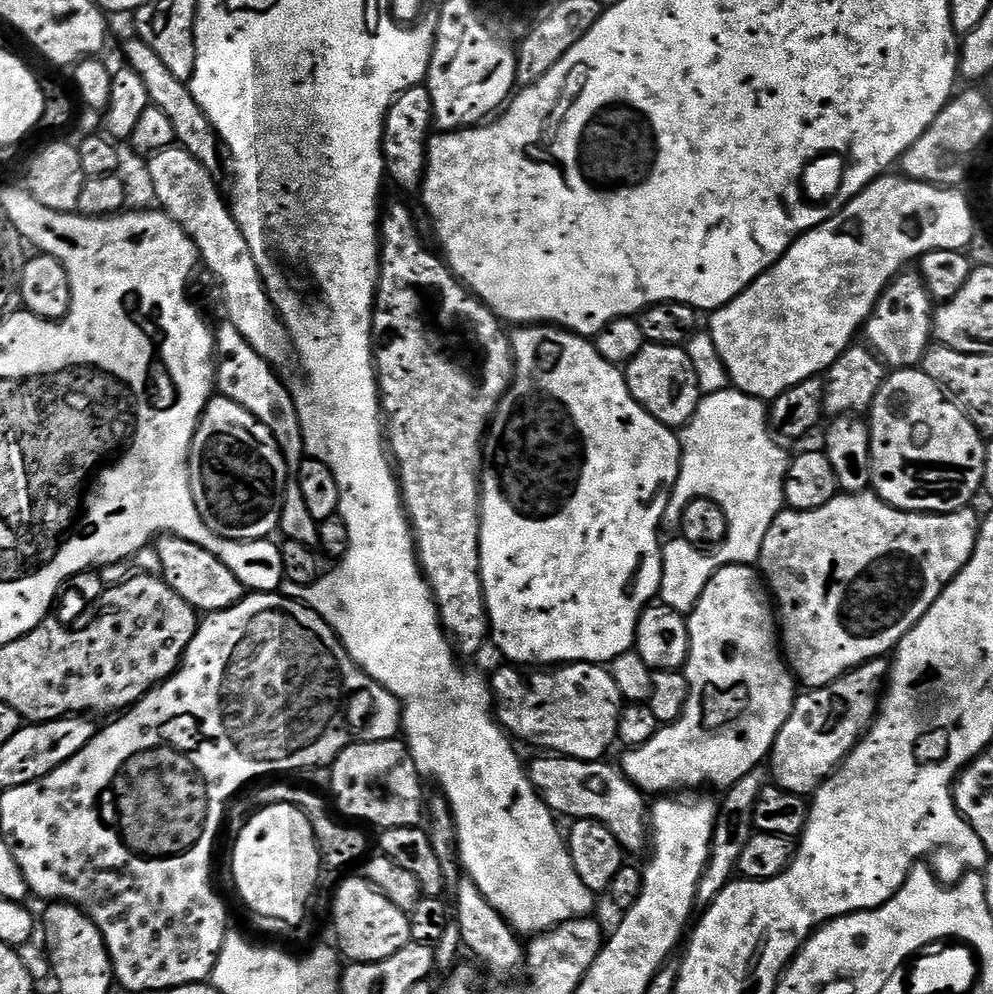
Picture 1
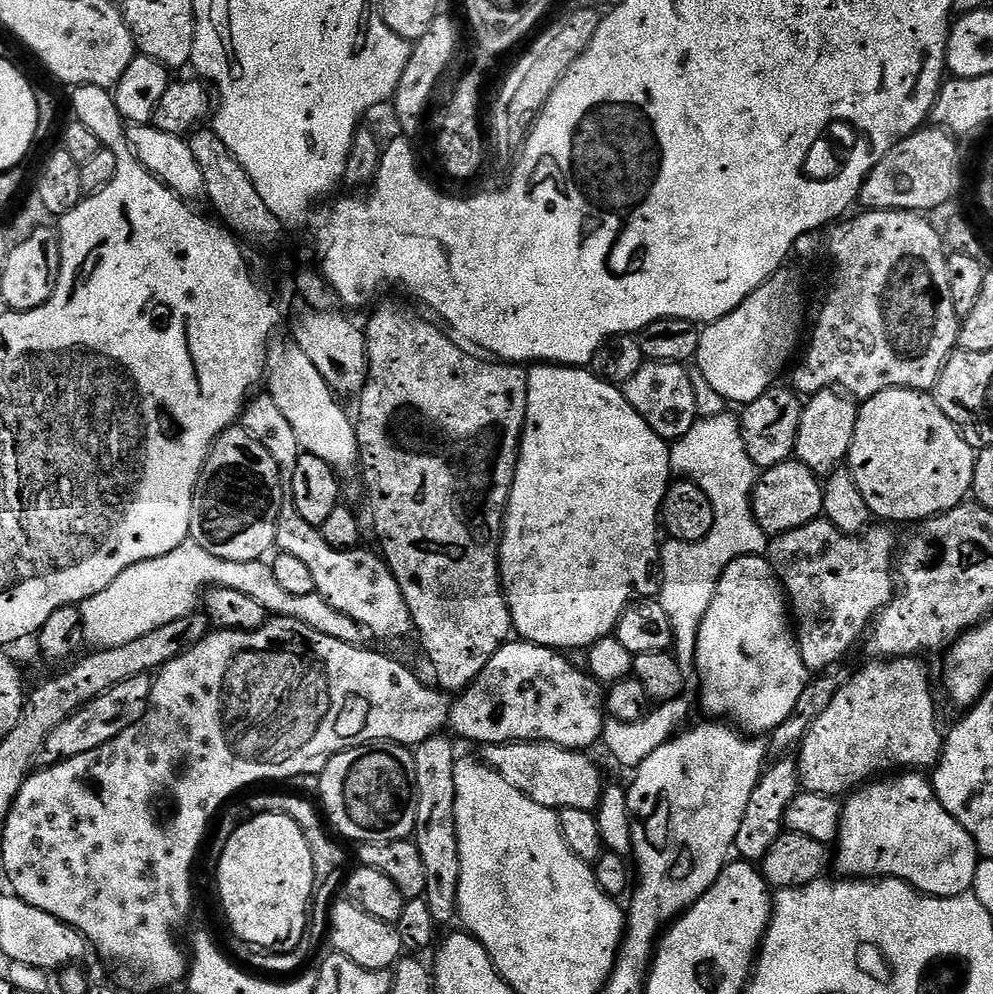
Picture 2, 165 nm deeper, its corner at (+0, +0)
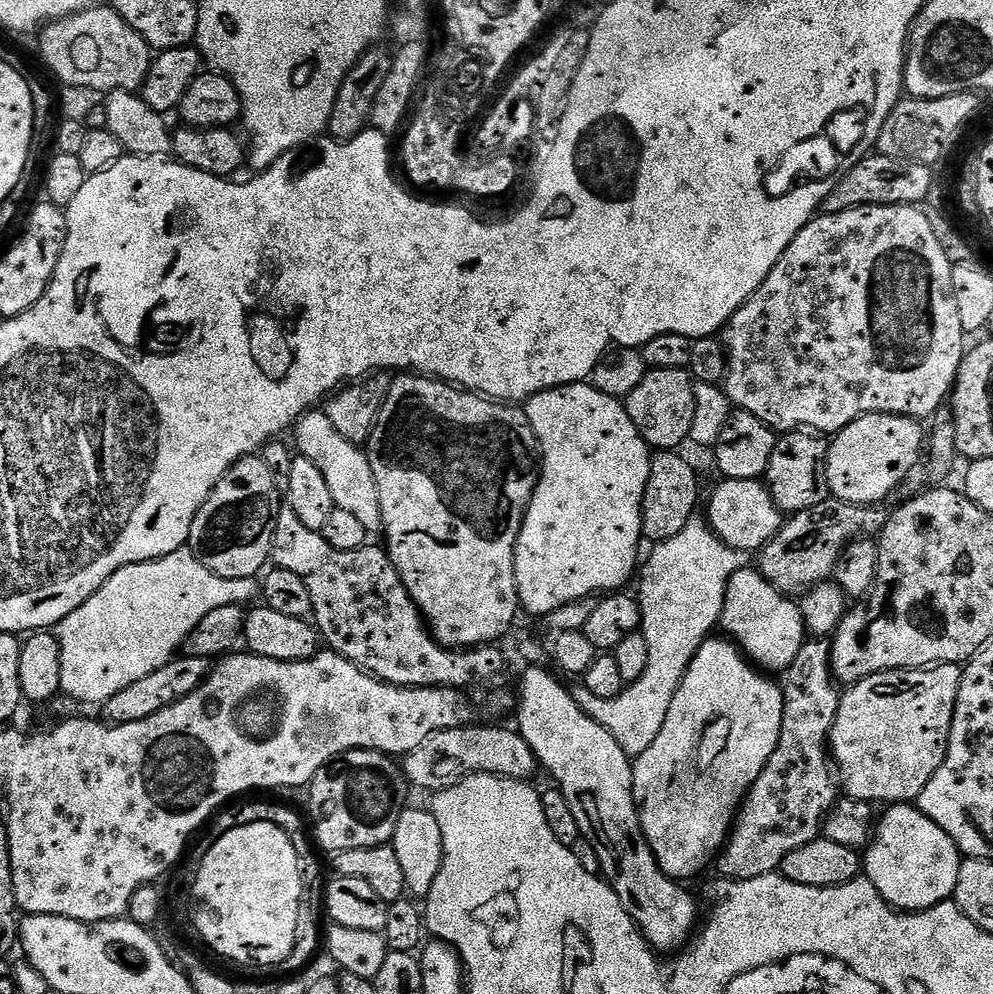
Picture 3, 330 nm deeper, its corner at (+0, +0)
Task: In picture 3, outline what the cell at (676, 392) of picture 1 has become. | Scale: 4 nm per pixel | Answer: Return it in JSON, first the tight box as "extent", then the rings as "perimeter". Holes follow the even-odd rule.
{"extent":[623,368,696,450],"perimeter":[[[654,368],[648,371],[646,378],[642,378],[642,382],[638,382],[636,389],[623,401],[625,410],[630,414],[634,426],[640,431],[640,437],[648,443],[649,448],[653,450],[676,450],[681,447],[679,444],[683,440],[687,441],[691,437],[694,426],[695,389],[696,384],[691,371]]]}

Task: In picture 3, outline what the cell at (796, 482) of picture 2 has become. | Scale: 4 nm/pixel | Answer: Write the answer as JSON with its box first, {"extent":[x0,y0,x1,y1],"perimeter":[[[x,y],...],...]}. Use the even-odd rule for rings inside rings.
{"extent":[706,479,786,554],"perimeter":[[[721,479],[720,485],[712,492],[712,497],[707,497],[706,508],[708,504],[708,517],[706,523],[716,537],[723,544],[728,544],[734,550],[739,552],[747,552],[749,554],[759,553],[760,549],[765,548],[772,539],[780,533],[780,527],[783,526],[786,519],[785,513],[780,511],[774,498],[772,491],[768,488],[767,483],[760,480],[726,480]]]}

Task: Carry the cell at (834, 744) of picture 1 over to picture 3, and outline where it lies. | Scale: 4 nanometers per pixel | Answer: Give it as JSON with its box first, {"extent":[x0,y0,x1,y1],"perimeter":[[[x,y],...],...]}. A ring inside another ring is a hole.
{"extent":[828,664,961,806],"perimeter":[[[938,664],[930,668],[883,672],[851,685],[841,695],[828,742],[839,783],[843,791],[844,788],[848,791],[845,793],[851,799],[867,800],[873,806],[919,801],[922,790],[926,790],[926,782],[938,774],[946,758],[950,726],[954,722],[954,706],[958,702],[961,671],[961,665],[958,664]]]}

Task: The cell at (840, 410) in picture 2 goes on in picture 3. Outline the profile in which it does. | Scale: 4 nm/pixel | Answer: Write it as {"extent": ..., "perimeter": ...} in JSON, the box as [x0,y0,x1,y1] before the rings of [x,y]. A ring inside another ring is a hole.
{"extent":[766,430,829,514],"perimeter":[[[808,430],[785,432],[777,439],[774,454],[770,454],[766,483],[781,512],[795,514],[810,510],[810,506],[818,506],[818,502],[829,499],[826,478],[828,445],[829,441],[823,435]]]}

